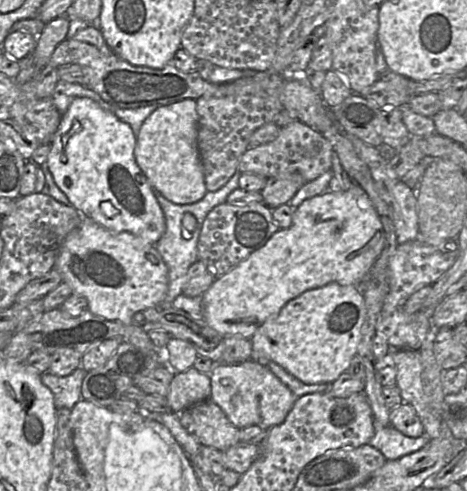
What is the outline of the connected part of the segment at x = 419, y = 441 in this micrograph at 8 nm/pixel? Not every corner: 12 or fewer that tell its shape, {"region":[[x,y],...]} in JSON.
{"region":[[375,418],[368,444],[387,460],[416,452],[430,440],[408,437]]}

